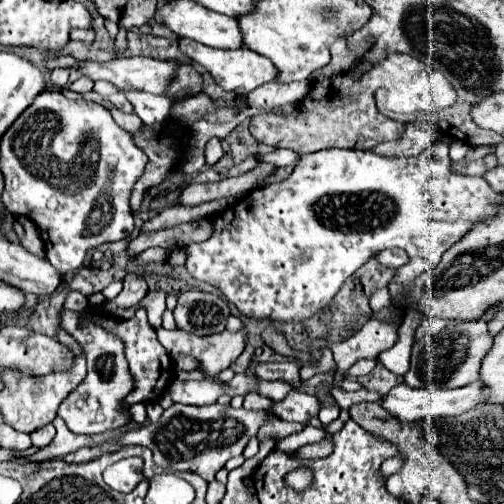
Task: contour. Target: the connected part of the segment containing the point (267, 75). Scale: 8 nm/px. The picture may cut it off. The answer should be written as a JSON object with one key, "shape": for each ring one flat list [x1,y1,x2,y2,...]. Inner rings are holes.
{"shape":[[188,38,178,40,178,46,180,46,180,52,186,54,192,62,204,66,212,74,212,78,216,80,216,84,222,90,236,92,236,94,248,94,254,88,258,88,260,84,276,80,276,66,268,58,264,58,264,56,260,56,260,54,244,48,244,46,236,48,236,50,218,50,218,48,204,46,200,42,192,42]]}

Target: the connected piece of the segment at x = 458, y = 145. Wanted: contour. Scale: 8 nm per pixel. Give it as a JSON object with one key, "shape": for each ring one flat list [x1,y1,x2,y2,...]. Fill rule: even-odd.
{"shape":[[454,140,454,142,452,142,452,148,450,148,450,158,452,158,452,160,462,160,468,150,470,150,470,146,468,146,466,142]]}

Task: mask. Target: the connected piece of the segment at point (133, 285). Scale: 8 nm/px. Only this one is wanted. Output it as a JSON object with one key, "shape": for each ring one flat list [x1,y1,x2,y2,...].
{"shape":[[126,274,122,282,124,282,122,292,120,292,116,298,104,302,104,308,106,308,108,312,114,312,116,308,134,308,134,306,138,306,140,300,148,294,148,284,146,284,146,280,144,280,142,276,138,276,138,274]]}

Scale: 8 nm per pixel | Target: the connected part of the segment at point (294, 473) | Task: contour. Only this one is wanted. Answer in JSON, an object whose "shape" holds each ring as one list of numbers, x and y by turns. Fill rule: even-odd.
{"shape":[[308,466,294,468,294,470,290,470,290,472,286,474,286,478,284,478,284,484,286,484,288,488,294,488,296,492,308,490,308,488,312,486,312,482,314,482,314,472,312,472]]}

